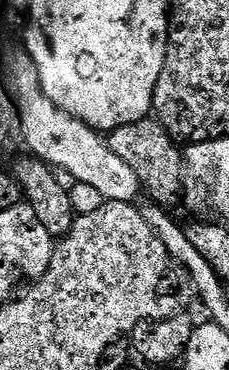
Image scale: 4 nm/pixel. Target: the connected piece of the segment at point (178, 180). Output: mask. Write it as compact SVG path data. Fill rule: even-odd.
M147 118L134 124L123 125L109 133L108 147L136 174L143 193L151 201L169 207L174 197L179 196L183 185L183 153L175 147L175 141L159 126L155 119Z

